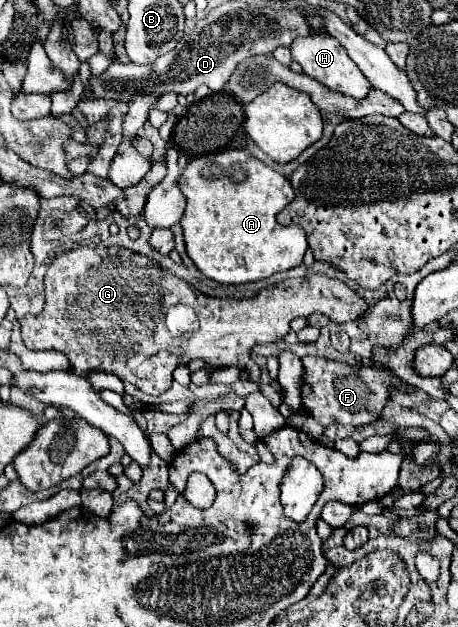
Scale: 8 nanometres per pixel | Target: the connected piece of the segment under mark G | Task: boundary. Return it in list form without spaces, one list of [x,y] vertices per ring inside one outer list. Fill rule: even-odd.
[[[77,247],[71,249],[47,267],[45,275],[45,307],[37,315],[25,315],[19,319],[23,343],[31,351],[53,349],[67,355],[73,365],[73,373],[85,377],[91,371],[105,371],[117,375],[121,381],[137,385],[147,395],[161,395],[173,383],[173,371],[177,365],[187,365],[191,359],[203,359],[211,367],[239,367],[249,373],[251,381],[259,381],[261,369],[255,369],[251,349],[257,343],[275,343],[289,333],[289,323],[295,317],[309,317],[311,313],[323,313],[333,323],[345,323],[359,319],[363,307],[361,297],[343,285],[343,281],[329,279],[327,275],[309,273],[299,279],[287,279],[259,291],[251,299],[219,299],[209,297],[191,287],[181,277],[163,269],[141,253],[133,253],[125,247]]]

